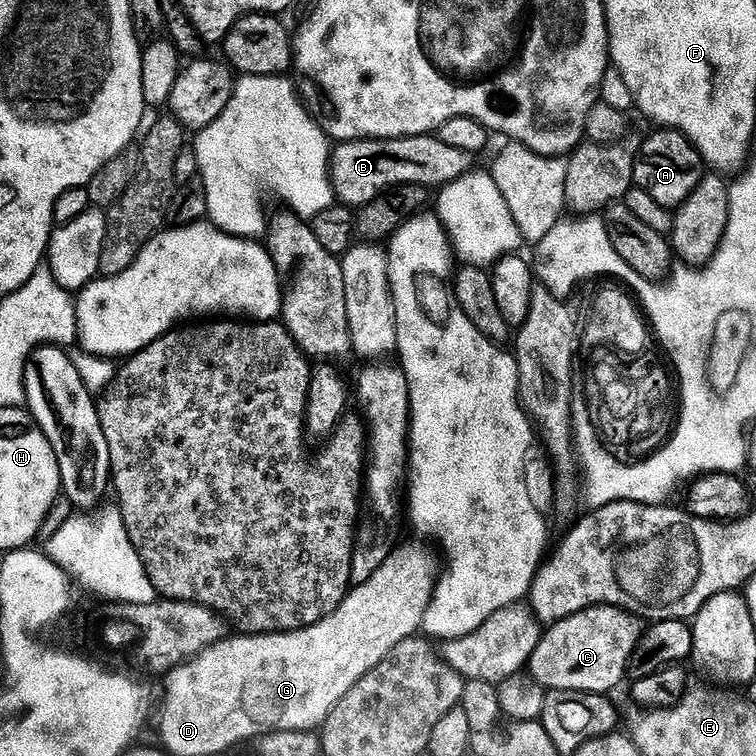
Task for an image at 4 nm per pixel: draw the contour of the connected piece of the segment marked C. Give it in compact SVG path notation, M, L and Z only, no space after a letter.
M596 604L592 608L583 608L564 620L557 620L552 628L541 635L534 654L529 658L526 668L533 680L541 689L556 692L598 692L611 693L611 688L620 684L620 679L628 672L628 663L638 646L638 642L646 631L641 617L626 612L622 608L616 608L613 604Z

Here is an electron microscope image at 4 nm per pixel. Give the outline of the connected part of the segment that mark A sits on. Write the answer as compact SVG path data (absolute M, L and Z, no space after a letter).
M656 130L656 133L635 153L632 162L632 183L641 188L658 206L675 210L694 194L702 179L702 161L696 147L675 130Z

